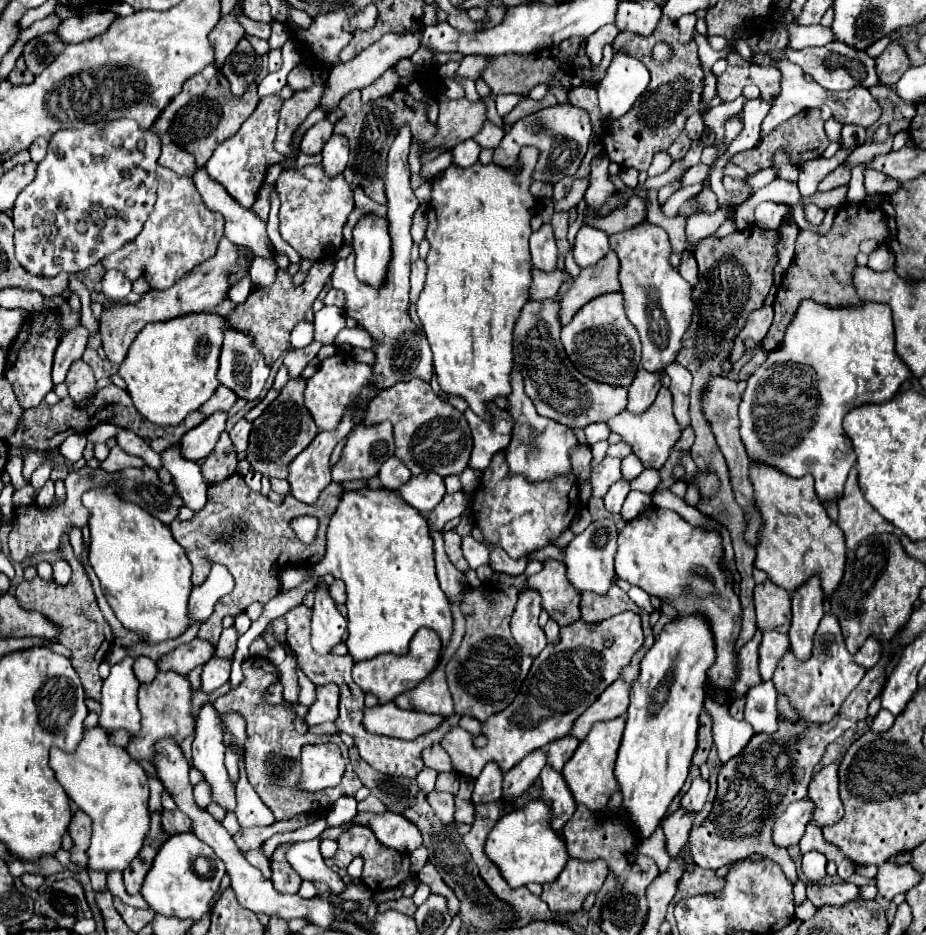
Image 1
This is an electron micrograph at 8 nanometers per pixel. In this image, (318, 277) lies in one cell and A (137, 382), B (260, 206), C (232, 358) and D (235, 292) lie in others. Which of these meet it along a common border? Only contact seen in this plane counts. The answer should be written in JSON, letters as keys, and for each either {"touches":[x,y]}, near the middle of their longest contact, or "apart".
{"A":{"touches":[230,322]},"B":"apart","C":{"touches":[254,344]},"D":{"touches":[247,297]}}

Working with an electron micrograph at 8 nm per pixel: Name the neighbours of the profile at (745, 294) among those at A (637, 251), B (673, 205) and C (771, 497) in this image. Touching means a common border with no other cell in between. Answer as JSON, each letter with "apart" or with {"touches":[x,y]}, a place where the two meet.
{"A":{"touches":[688,323]},"B":"apart","C":{"touches":[755,557]}}

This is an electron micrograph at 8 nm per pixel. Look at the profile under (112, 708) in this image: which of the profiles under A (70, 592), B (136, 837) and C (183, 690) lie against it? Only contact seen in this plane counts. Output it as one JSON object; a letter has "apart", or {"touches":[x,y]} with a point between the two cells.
{"A":{"touches":[100,691]},"B":{"touches":[104,728]},"C":{"touches":[138,710]}}

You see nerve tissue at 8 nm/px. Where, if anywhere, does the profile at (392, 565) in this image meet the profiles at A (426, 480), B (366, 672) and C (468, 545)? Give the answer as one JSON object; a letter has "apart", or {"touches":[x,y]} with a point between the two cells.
{"A":{"touches":[409,504]},"B":{"touches":[408,645]},"C":"apart"}

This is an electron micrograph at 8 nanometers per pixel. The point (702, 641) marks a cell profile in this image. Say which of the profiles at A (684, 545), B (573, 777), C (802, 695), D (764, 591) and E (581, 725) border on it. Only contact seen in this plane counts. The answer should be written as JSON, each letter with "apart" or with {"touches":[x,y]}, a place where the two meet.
{"A":{"touches":[713,638]},"B":{"touches":[616,754]},"C":"apart","D":"apart","E":{"touches":[629,698]}}

